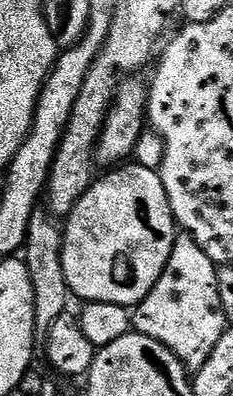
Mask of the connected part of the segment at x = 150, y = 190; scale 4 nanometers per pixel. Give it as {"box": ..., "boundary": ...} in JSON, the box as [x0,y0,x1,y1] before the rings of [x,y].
{"box":[62,164,178,308],"boundary":[[[124,164],[119,168],[112,168],[107,171],[108,174],[104,179],[93,181],[89,190],[84,193],[82,200],[78,200],[74,204],[74,208],[68,213],[64,231],[64,247],[62,248],[62,272],[66,272],[66,280],[69,282],[73,291],[80,290],[80,294],[84,297],[85,303],[89,302],[105,302],[106,304],[118,304],[119,306],[127,306],[135,308],[143,302],[144,297],[154,288],[154,284],[158,284],[158,280],[162,276],[162,272],[166,268],[166,264],[172,255],[172,249],[178,237],[178,223],[172,217],[172,209],[170,208],[170,200],[166,196],[166,188],[164,181],[160,179],[159,173],[155,169],[152,170],[148,166],[132,166],[133,164]]]}

